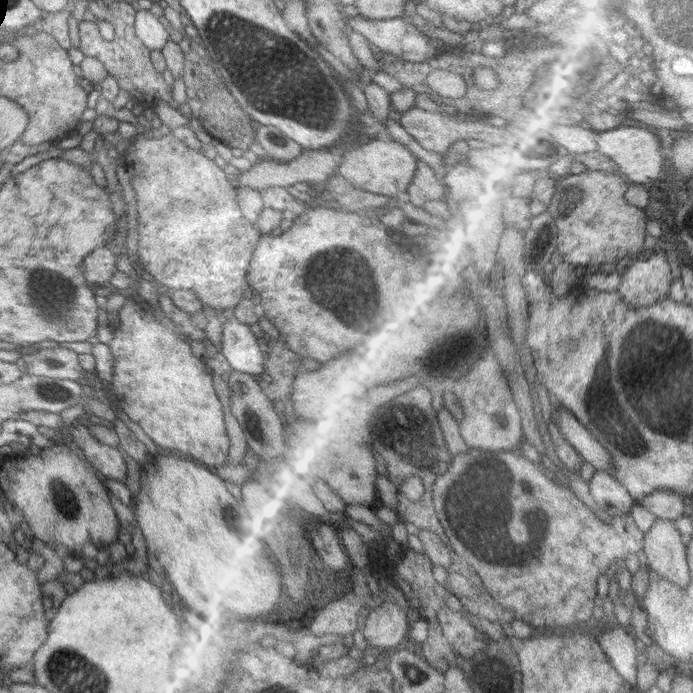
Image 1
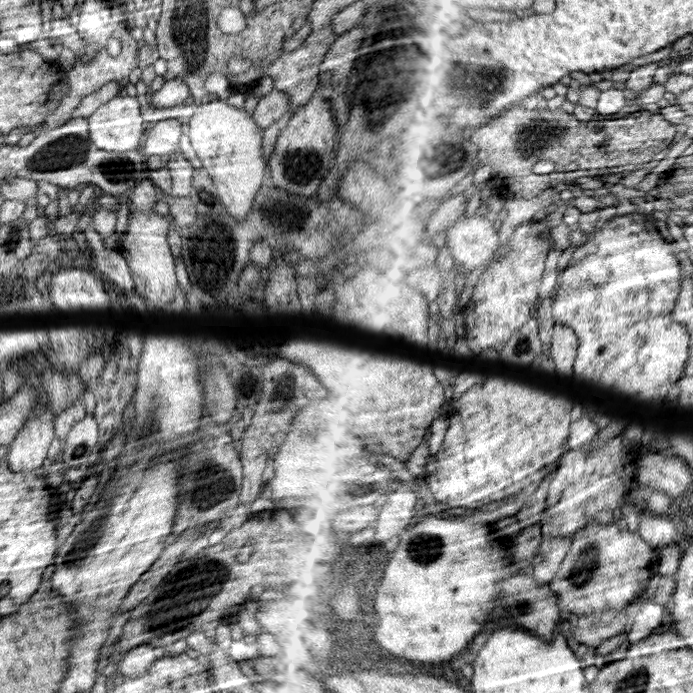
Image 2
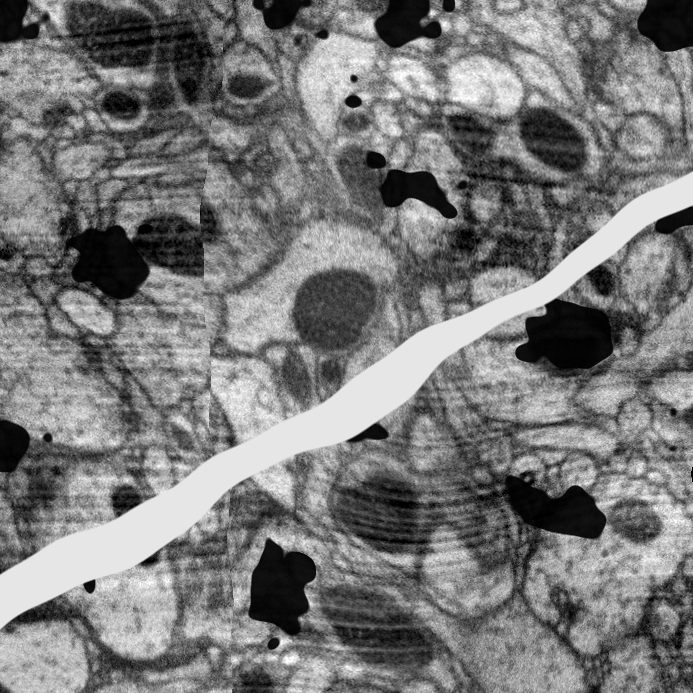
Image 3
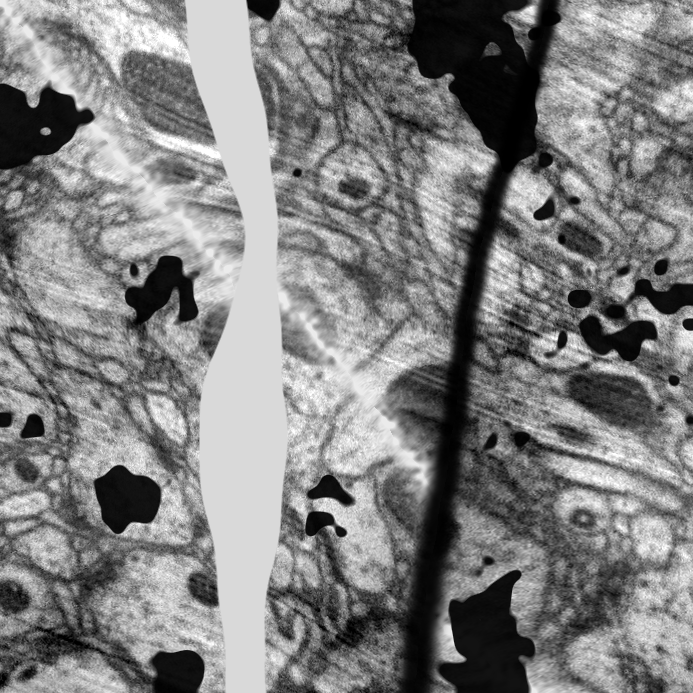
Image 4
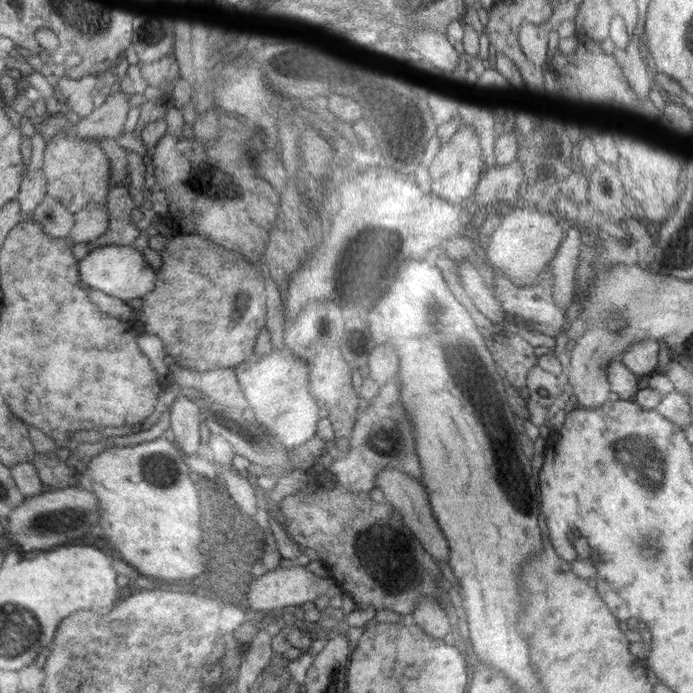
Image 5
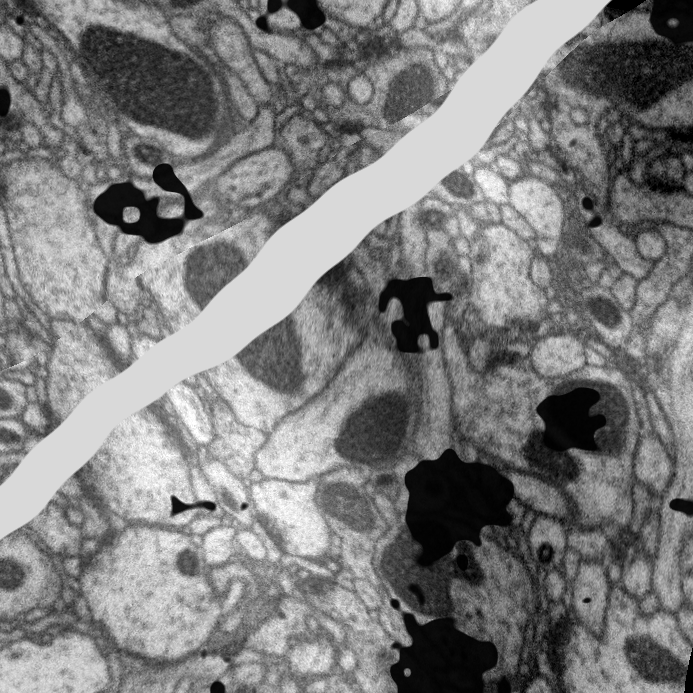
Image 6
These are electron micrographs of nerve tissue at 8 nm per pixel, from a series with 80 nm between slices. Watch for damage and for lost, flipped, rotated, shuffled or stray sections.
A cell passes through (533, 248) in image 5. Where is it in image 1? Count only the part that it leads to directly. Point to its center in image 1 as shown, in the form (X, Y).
(645, 279)

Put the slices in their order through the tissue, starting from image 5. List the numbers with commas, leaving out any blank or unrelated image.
5, 2, 3, 4, 6, 1

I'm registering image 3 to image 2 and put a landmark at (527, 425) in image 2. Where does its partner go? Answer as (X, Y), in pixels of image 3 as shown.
(13, 382)

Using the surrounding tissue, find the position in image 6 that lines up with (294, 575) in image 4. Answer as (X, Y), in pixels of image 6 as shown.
(235, 549)

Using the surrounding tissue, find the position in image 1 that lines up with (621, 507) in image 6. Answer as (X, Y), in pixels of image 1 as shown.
(685, 480)

